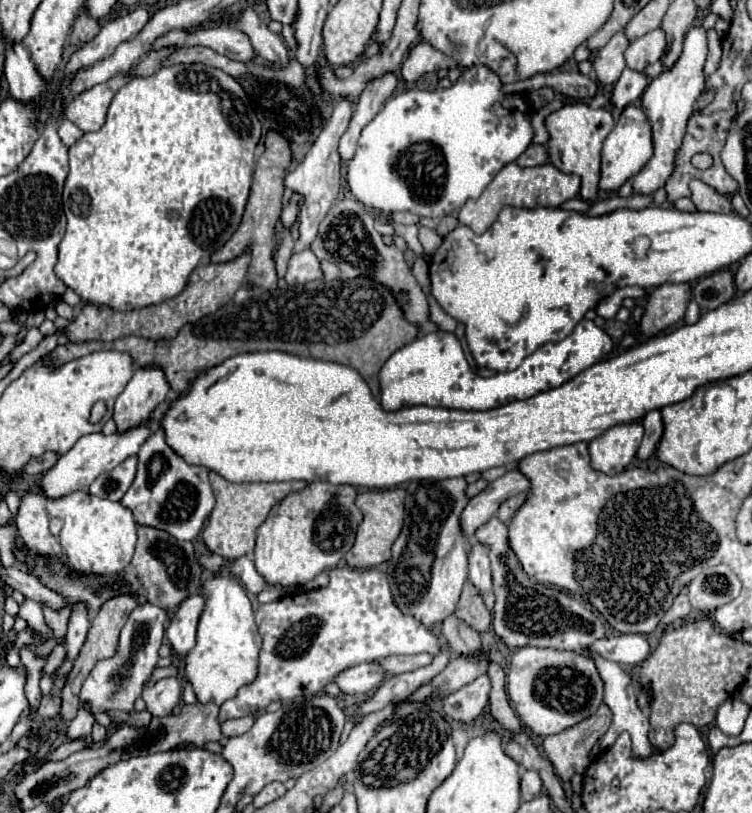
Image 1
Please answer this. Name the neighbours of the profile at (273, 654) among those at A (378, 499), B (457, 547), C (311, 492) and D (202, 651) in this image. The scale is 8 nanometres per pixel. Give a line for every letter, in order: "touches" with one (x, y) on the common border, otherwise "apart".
A: touches (359, 568)
B: touches (399, 608)
C: touches (334, 567)
D: touches (258, 658)

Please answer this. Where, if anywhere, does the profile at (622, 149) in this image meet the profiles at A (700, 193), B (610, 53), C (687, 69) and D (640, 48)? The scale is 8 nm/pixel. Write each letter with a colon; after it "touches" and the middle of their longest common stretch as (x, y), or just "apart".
A: apart
B: apart
C: touches (651, 141)
D: apart

